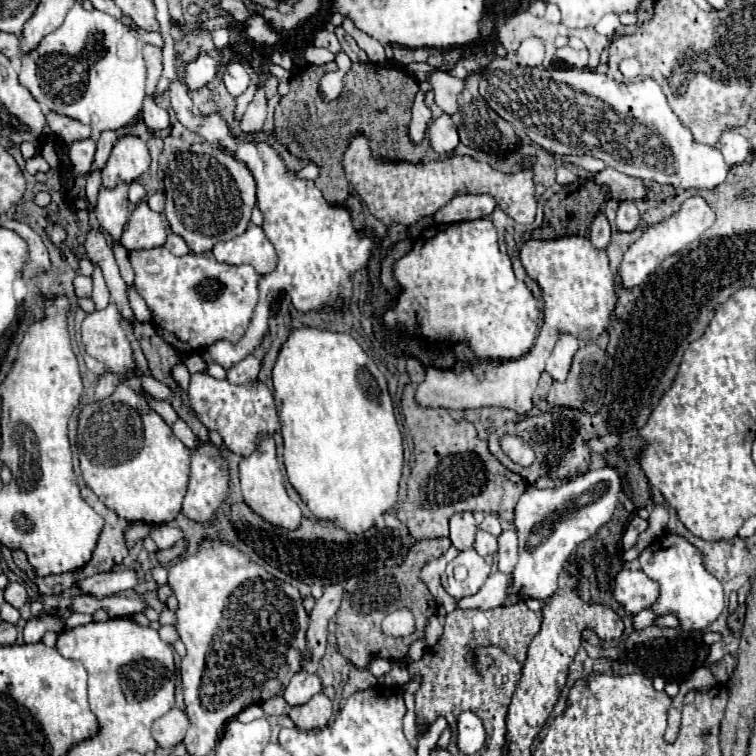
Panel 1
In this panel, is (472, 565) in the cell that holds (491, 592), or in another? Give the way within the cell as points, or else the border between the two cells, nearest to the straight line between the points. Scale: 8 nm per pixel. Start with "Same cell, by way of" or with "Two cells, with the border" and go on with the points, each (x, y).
Two cells, with the border (457, 600), (463, 599), (464, 597), (470, 595), (475, 595), (484, 586), (484, 583), (487, 581), (487, 578), (492, 574)

